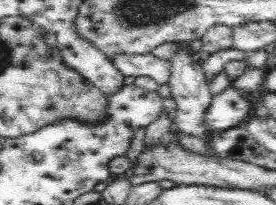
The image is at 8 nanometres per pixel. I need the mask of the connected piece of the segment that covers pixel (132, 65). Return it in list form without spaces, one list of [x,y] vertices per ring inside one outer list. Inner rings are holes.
[[[118,54],[114,57],[113,65],[124,75],[124,78],[134,76],[150,77],[156,86],[169,84],[172,72],[170,61],[164,61],[154,56]]]

